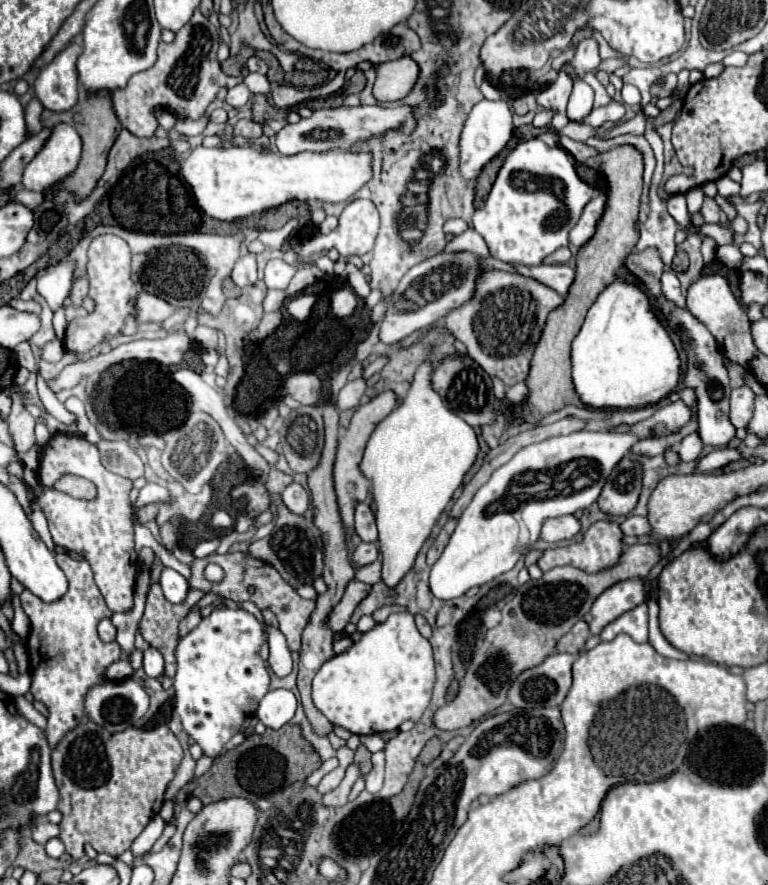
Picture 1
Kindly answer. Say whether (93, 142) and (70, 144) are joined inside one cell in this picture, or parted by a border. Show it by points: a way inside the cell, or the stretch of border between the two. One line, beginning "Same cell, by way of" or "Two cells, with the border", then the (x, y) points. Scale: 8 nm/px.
Two cells, with the border (54, 190), (57, 185), (60, 185), (74, 173), (82, 157), (82, 139), (71, 122)

